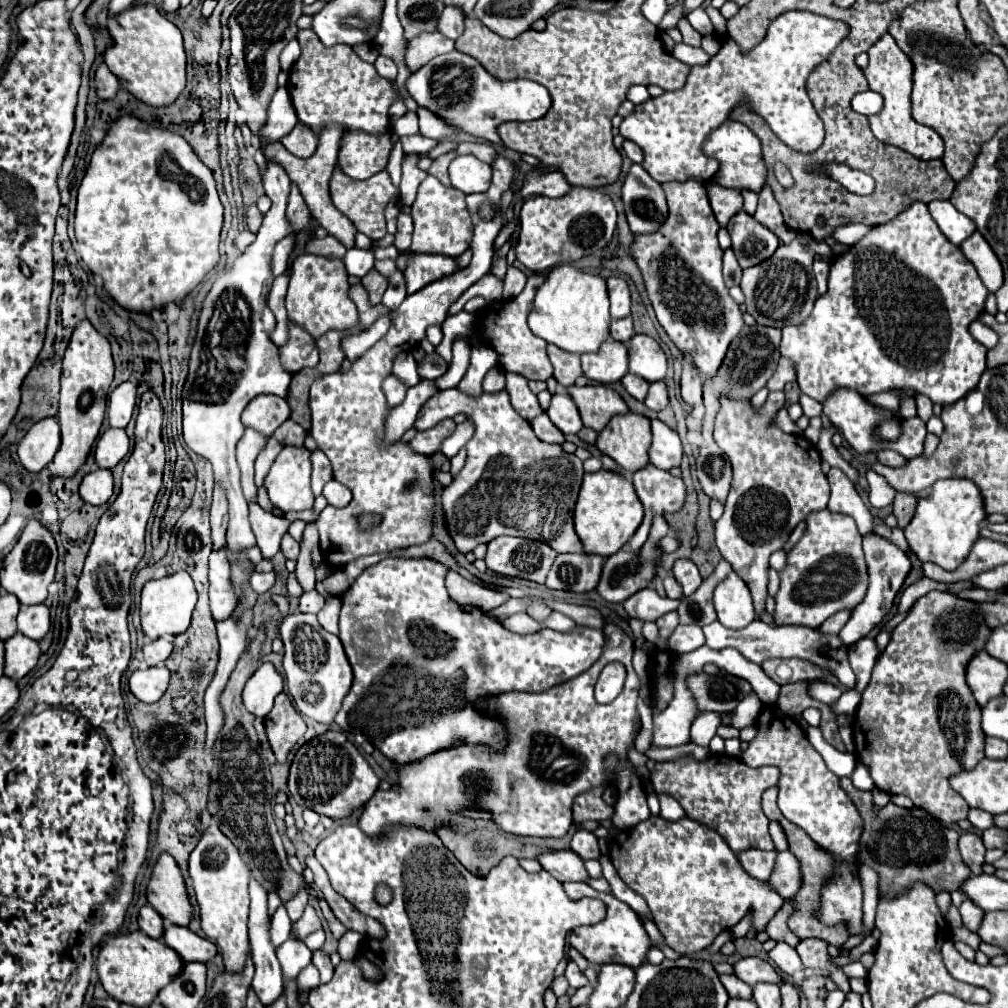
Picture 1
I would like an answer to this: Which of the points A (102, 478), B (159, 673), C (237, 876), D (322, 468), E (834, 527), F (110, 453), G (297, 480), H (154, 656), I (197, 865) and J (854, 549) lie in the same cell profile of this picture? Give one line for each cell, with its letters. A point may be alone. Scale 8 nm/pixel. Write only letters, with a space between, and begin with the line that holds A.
A
B
C I
D
E J
F
G
H

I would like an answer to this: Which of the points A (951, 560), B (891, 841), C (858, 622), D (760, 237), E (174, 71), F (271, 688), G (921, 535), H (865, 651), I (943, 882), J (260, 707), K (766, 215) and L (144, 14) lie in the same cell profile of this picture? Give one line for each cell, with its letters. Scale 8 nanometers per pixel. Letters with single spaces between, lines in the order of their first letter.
A G
B I
C
D
E L
F J
H
K

